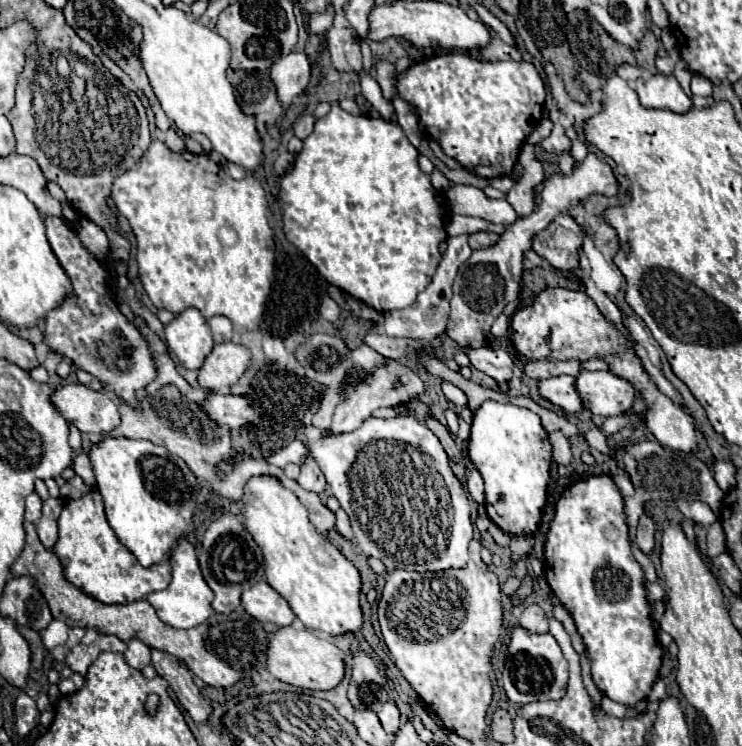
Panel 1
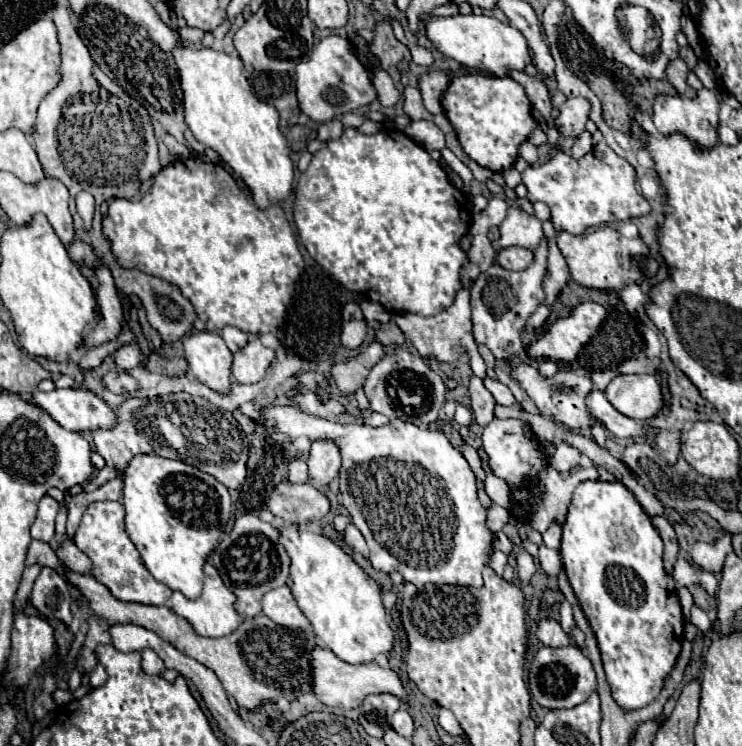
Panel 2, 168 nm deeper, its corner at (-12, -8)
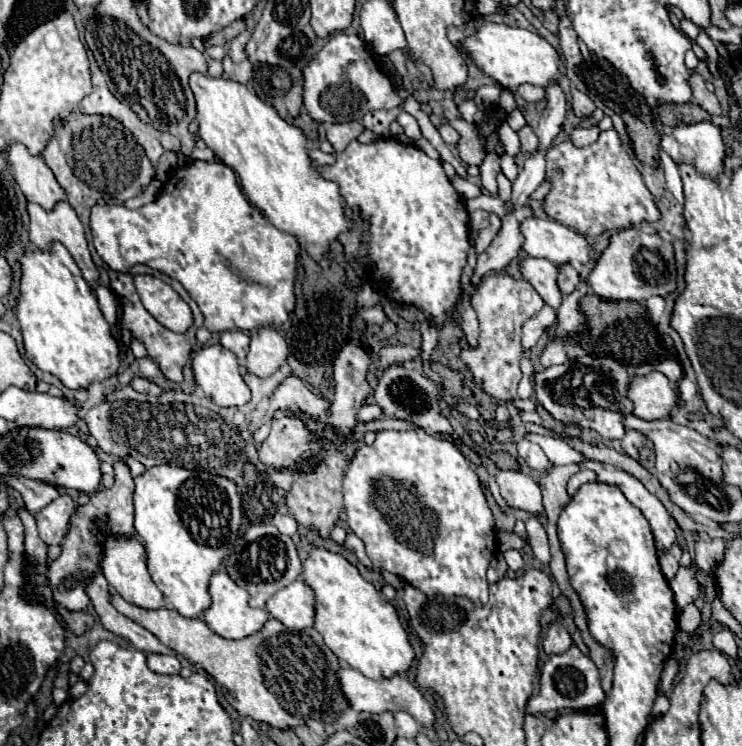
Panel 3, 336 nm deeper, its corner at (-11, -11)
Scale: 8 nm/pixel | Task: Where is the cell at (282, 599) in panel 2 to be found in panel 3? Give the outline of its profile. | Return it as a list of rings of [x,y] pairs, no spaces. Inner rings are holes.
[[[299,578],[267,600],[267,612],[291,630],[311,628],[315,620],[315,594]]]

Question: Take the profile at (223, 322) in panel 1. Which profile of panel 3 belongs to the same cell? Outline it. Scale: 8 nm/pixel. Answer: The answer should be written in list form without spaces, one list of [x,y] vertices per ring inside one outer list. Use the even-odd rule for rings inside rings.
[[[241,330],[223,332],[223,334],[221,334],[221,344],[223,344],[227,350],[231,350],[231,352],[239,358],[241,364],[245,362],[245,356],[247,356],[247,352],[249,352],[249,336],[247,336],[245,332],[241,332]]]

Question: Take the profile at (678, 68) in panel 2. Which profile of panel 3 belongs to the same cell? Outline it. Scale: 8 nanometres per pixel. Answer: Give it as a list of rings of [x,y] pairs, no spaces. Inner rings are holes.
[[[697,72],[691,74],[691,88],[693,88],[693,98],[695,98],[695,102],[697,102],[701,108],[705,108],[711,116],[721,116],[721,104],[719,104],[719,100],[717,100],[715,92],[709,92],[709,90],[707,90],[705,80],[703,80]]]

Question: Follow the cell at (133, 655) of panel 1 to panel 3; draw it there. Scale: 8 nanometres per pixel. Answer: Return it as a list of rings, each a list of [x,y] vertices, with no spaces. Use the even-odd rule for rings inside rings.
[[[147,654],[147,664],[157,674],[179,674],[181,664],[175,654]]]

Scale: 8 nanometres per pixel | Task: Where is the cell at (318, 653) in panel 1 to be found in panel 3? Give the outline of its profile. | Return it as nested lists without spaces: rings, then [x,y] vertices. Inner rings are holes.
[[[341,668],[339,670],[339,682],[343,684],[343,692],[347,700],[351,700],[351,708],[357,712],[409,712],[421,726],[433,726],[435,724],[435,710],[425,700],[421,690],[413,686],[405,676],[393,676],[387,680],[371,680],[363,676],[359,670],[353,668]]]

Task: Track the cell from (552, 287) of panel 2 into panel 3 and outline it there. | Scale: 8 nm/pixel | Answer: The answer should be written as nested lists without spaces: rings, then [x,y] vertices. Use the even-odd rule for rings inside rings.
[[[571,264],[559,266],[559,288],[561,288],[561,292],[567,296],[567,294],[571,294],[577,286],[579,286],[579,272],[573,270]]]

